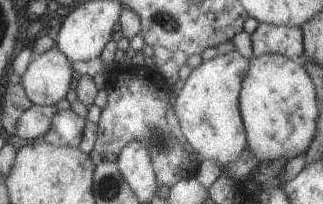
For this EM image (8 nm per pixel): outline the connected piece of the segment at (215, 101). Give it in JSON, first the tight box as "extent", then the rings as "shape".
{"extent":[175,51,249,166],"shape":[[[239,51],[219,54],[193,68],[175,99],[175,115],[183,135],[201,159],[211,159],[219,166],[235,163],[248,148],[245,125],[239,105],[243,79],[249,71],[249,60]]]}

